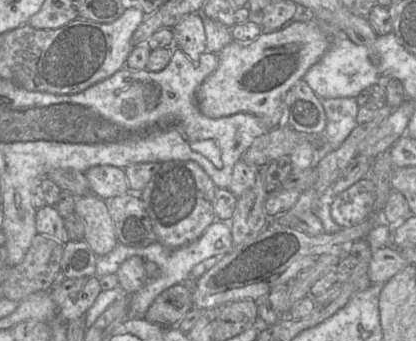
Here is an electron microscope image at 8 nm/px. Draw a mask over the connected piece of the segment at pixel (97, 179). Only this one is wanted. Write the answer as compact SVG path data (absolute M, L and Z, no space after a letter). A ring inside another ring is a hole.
M101 165L93 166L84 172L90 192L107 201L130 192L123 168Z

